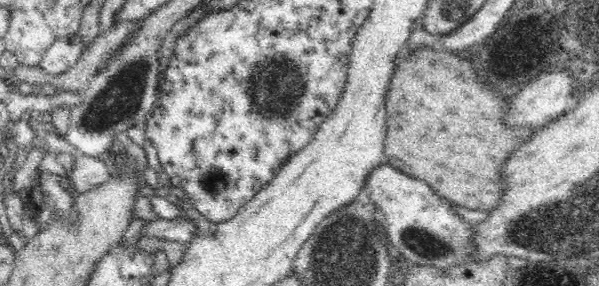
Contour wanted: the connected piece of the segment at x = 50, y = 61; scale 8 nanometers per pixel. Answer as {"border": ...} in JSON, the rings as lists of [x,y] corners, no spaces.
{"border":[[[77,34],[57,39],[46,49],[39,66],[49,75],[59,75],[79,61],[83,48],[82,38]]]}

